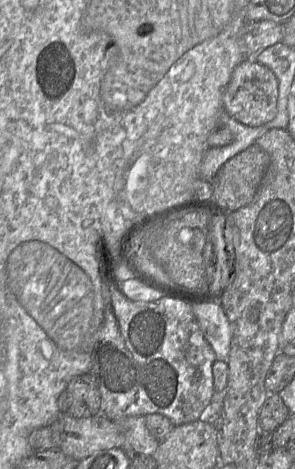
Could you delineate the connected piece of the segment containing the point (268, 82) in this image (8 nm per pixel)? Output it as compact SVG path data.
M248 57L232 72L231 79L223 94L223 108L229 117L249 127L260 127L276 116L278 81L266 66Z

